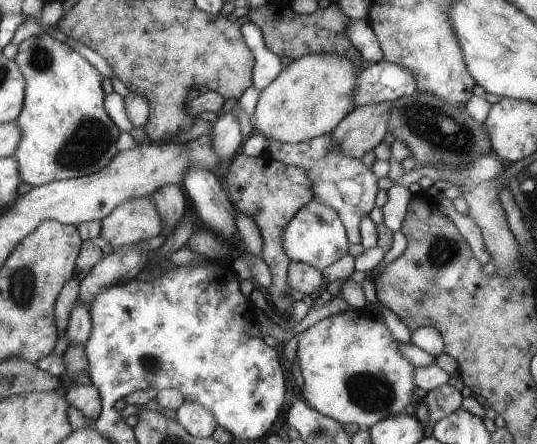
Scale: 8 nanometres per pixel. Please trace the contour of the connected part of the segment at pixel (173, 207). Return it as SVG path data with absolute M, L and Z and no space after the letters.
M168 184L159 187L150 198L161 221L159 235L166 239L183 218L186 197L182 195L180 184Z

